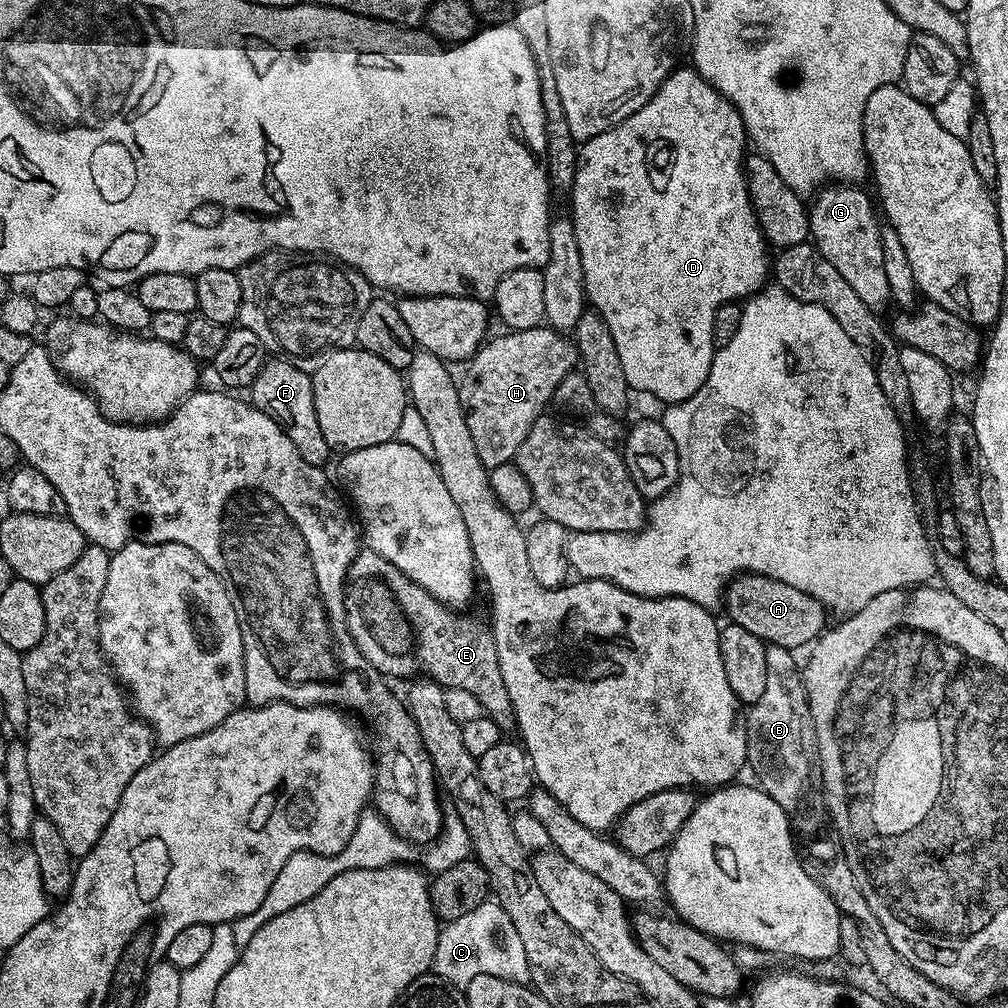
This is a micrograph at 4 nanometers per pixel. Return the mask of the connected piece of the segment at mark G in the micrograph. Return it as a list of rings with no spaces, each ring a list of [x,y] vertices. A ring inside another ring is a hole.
[[[844,182],[821,187],[810,204],[808,230],[811,243],[816,245],[822,258],[846,278],[854,294],[858,294],[866,306],[881,310],[889,307],[892,298],[890,282],[886,280],[886,269],[882,264],[882,220],[873,197],[868,197],[860,188],[863,187],[849,186]]]

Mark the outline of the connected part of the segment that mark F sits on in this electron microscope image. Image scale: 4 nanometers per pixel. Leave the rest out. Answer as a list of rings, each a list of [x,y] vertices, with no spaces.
[[[283,358],[265,359],[258,378],[254,378],[250,386],[250,403],[280,429],[294,450],[302,454],[307,467],[323,469],[324,463],[334,456],[334,450],[326,438],[322,438],[322,426],[318,426],[318,414],[314,414],[312,377],[300,368],[303,367],[299,363]]]

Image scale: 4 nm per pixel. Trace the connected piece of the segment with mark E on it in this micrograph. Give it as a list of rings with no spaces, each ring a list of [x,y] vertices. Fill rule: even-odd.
[[[369,550],[356,553],[354,562],[348,568],[345,585],[344,606],[347,614],[345,631],[354,638],[358,650],[368,659],[372,667],[377,668],[385,677],[408,676],[424,677],[436,680],[442,687],[466,690],[482,702],[485,713],[500,723],[501,729],[513,727],[514,717],[510,698],[506,694],[506,684],[502,682],[502,670],[498,666],[496,643],[491,631],[468,616],[460,616],[459,611],[441,604],[418,582],[414,582],[392,562],[384,560],[382,555]]]

